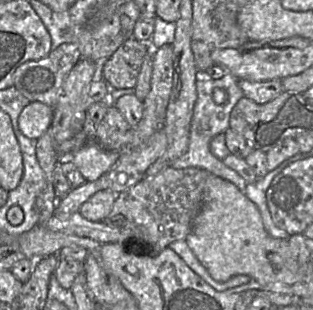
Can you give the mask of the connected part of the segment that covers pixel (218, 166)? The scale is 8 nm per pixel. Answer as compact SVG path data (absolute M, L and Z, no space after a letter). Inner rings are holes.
M230 73L219 79L212 79L205 74L198 76L196 84L197 99L193 107L187 150L171 166L175 169L196 167L207 170L214 176L231 182L243 191L246 186L245 180L210 151L212 138L224 134L230 128L230 114L236 103L244 97L239 81L240 79Z

